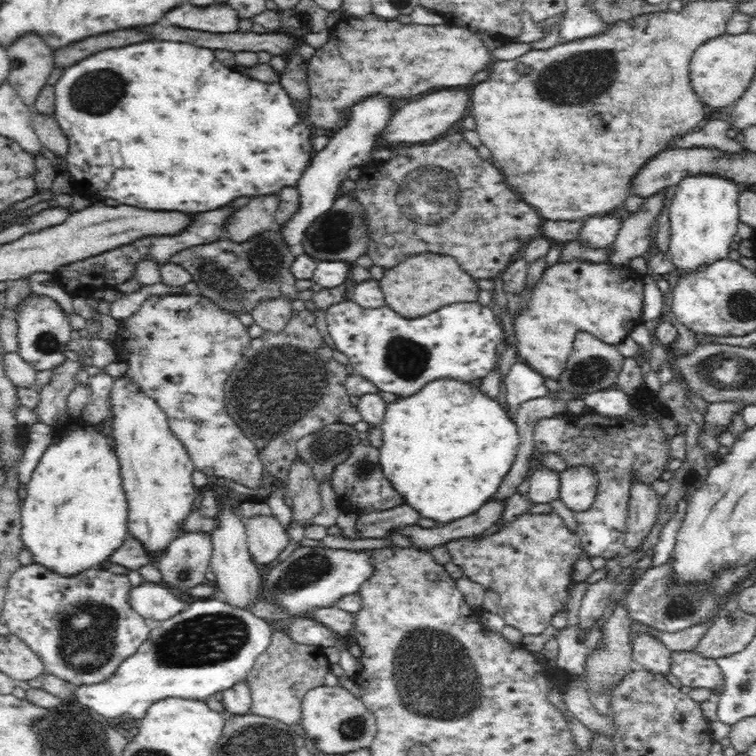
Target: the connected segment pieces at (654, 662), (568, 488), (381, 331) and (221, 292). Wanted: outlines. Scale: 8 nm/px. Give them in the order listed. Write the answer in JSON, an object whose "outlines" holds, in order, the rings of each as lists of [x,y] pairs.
{"outlines":[[[[641,631],[632,640],[633,660],[654,674],[666,675],[670,670],[670,650],[652,632]]],[[[567,468],[559,473],[559,498],[572,512],[592,507],[596,494],[595,473],[590,468]]],[[[348,300],[333,304],[327,310],[326,321],[335,348],[348,356],[354,373],[373,382],[380,391],[391,392],[398,397],[412,396],[432,379],[483,379],[498,367],[500,354],[496,348],[504,340],[503,327],[493,306],[481,305],[478,302],[448,304],[428,316],[416,320],[402,320],[386,305],[380,308],[362,308],[353,300]]],[[[279,230],[261,232],[246,242],[234,243],[220,238],[210,244],[191,246],[175,252],[169,262],[179,264],[191,272],[197,289],[220,308],[236,314],[251,312],[252,308],[266,298],[297,295],[296,277],[290,272],[295,251],[283,246]]]]}

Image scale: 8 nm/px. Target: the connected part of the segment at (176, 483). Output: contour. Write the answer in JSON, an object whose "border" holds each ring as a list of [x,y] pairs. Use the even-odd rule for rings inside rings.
{"border":[[[126,376],[116,377],[114,386],[110,391],[112,416],[107,424],[114,436],[117,445],[118,461],[121,462],[121,477],[126,490],[128,504],[128,534],[138,540],[152,563],[165,555],[165,550],[174,539],[183,535],[184,522],[188,520],[192,512],[192,502],[202,494],[202,489],[196,488],[192,482],[192,473],[195,471],[193,461],[186,451],[184,444],[176,439],[169,428],[166,413],[158,407],[154,399],[142,394],[134,383]]]}

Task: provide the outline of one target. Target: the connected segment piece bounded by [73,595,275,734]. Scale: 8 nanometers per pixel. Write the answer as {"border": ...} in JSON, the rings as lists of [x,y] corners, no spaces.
{"border":[[[216,595],[199,601],[191,599],[189,607],[180,615],[152,629],[149,639],[136,654],[123,660],[112,676],[98,684],[78,686],[73,695],[75,704],[108,721],[128,716],[125,731],[129,734],[133,725],[144,718],[148,708],[158,700],[180,696],[204,701],[245,680],[274,635],[268,620],[247,610],[226,606]]]}

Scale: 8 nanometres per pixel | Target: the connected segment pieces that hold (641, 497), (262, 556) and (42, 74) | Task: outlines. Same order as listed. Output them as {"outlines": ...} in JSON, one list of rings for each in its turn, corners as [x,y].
{"outlines":[[[[634,484],[633,491],[630,492],[630,506],[624,534],[624,546],[627,552],[634,552],[644,544],[644,538],[656,524],[660,500],[659,495],[650,486]]],[[[270,516],[242,518],[253,561],[267,565],[277,560],[286,548],[289,535],[278,519]]],[[[24,32],[7,47],[10,57],[8,82],[32,109],[38,92],[47,85],[53,69],[53,49],[38,32]]]]}

